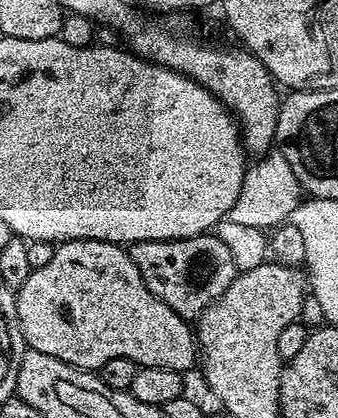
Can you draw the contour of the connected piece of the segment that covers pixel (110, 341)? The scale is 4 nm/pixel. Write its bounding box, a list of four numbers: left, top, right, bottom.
[16,240,200,374]

